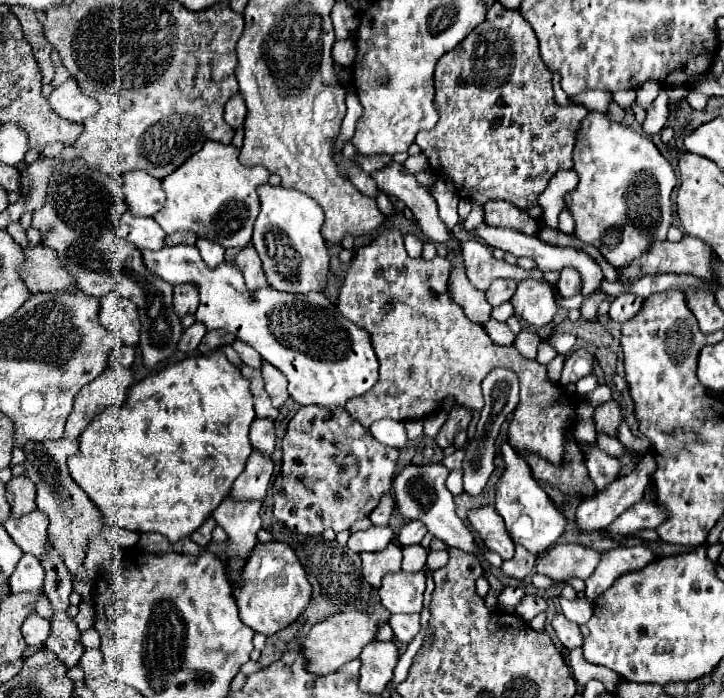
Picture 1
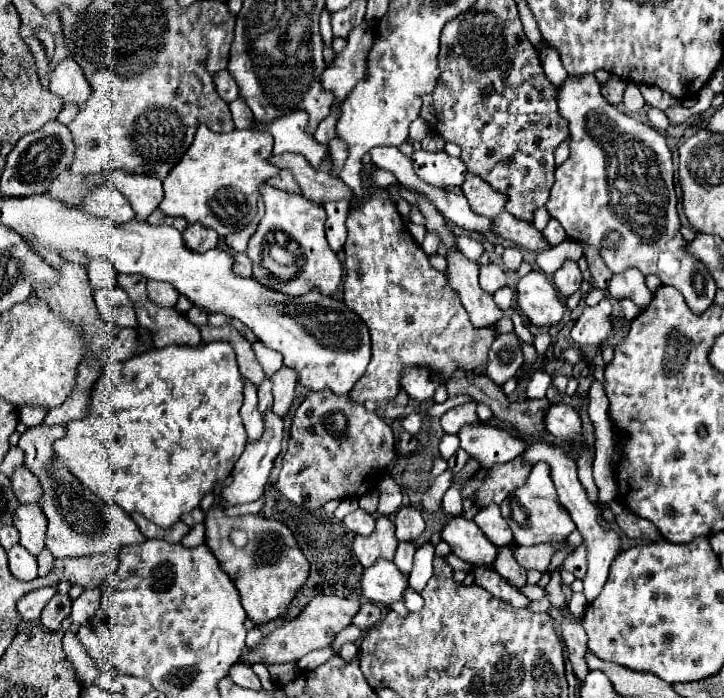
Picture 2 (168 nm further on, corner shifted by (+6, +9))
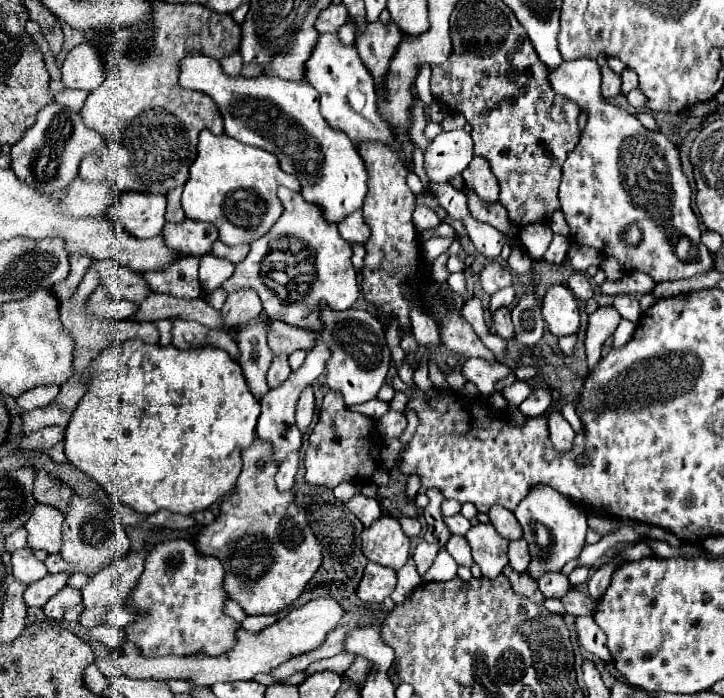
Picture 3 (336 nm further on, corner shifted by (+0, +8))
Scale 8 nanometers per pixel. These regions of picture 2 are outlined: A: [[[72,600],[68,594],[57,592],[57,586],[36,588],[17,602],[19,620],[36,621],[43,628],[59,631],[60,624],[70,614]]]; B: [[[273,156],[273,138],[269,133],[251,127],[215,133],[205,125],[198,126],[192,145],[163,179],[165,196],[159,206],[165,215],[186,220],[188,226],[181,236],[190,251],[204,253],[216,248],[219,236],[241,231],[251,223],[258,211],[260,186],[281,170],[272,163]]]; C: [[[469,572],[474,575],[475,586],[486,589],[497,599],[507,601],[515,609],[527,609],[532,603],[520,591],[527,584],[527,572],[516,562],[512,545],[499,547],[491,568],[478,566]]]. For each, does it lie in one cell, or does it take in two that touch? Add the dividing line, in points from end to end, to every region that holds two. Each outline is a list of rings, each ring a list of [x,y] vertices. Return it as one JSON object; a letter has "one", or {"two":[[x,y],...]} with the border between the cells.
{"A":{"two":[[57,592],[41,609],[38,622]]},"B":{"two":[[188,224],[197,221],[202,222],[206,226],[211,227],[218,236]]},"C":{"two":[[491,568],[499,572],[519,590]]}}

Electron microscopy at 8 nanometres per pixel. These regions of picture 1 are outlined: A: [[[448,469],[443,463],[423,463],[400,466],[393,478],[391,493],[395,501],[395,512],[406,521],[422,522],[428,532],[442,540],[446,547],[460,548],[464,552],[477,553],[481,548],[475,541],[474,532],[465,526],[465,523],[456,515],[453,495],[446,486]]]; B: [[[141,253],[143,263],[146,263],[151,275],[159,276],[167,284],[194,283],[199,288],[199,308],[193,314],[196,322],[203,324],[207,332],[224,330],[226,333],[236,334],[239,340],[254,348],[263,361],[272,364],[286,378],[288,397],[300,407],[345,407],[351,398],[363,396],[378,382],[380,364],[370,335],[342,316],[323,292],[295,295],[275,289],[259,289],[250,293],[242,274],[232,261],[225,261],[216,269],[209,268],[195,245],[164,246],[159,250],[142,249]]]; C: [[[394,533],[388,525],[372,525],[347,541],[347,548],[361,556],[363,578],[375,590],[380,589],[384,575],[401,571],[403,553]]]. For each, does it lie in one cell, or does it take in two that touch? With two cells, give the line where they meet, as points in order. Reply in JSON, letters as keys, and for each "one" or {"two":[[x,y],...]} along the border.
{"A":"one","B":"one","C":{"two":[[395,542],[391,541],[378,551],[362,551],[359,555]]}}

